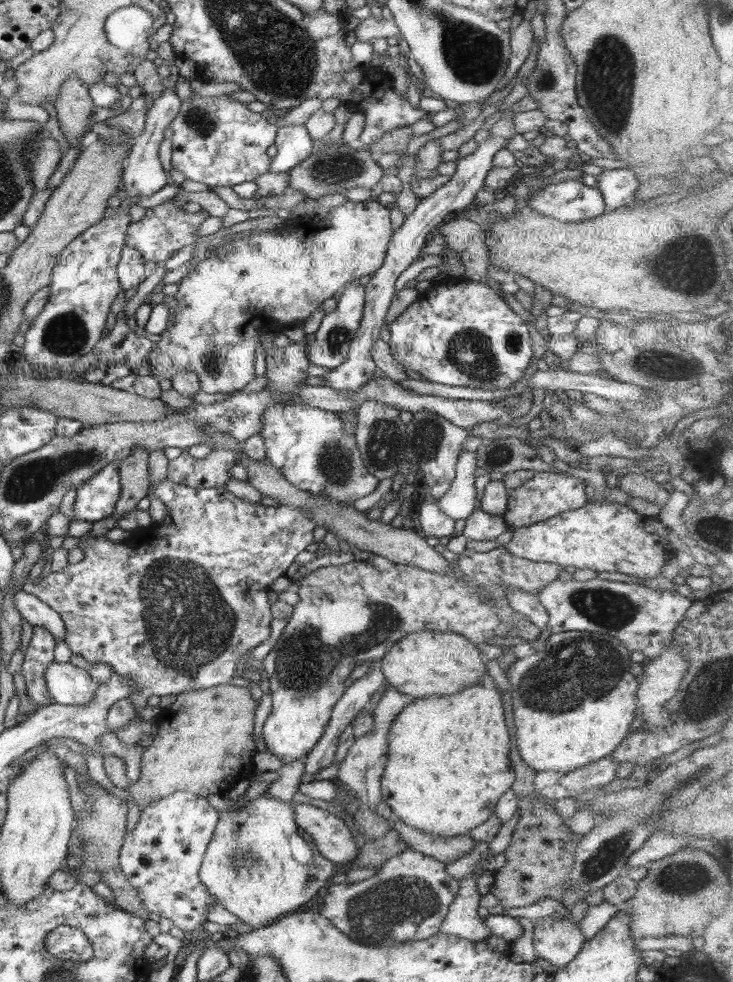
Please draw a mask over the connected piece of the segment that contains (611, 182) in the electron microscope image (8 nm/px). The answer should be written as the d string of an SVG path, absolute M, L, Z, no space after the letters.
M626 168L604 169L599 176L596 187L602 193L604 202L611 210L626 204L635 204L634 196L643 185L632 171L628 171Z

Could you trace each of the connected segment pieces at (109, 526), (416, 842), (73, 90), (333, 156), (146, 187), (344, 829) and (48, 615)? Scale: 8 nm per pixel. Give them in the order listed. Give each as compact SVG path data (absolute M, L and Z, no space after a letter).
M134 449L126 458L118 462L121 496L116 504L116 510L105 521L96 521L87 535L106 535L116 527L116 521L126 513L134 511L139 501L148 496L150 480L148 459L150 452L144 449Z
M393 818L393 828L405 841L407 846L423 855L438 859L438 862L452 863L466 854L470 854L477 841L471 835L434 836L431 833L416 830L404 822Z
M70 75L66 83L62 84L60 94L56 95L54 106L59 128L70 148L74 147L91 128L90 115L96 108L88 87L76 75Z
M327 139L314 142L314 151L308 159L301 164L291 168L289 174L289 187L298 192L302 192L308 198L318 200L321 196L341 192L345 190L362 187L371 189L379 182L386 170L379 166L376 157L366 148L362 148L357 143L348 144L337 142L329 145Z
M164 88L162 96L154 99L153 107L147 110L143 131L138 136L130 138L131 148L123 168L125 186L122 188L128 196L135 196L135 198L137 196L152 196L166 186L167 175L160 162L158 152L160 143L164 138L164 130L171 126L171 122L176 118L181 104L182 100L177 96L174 88Z
M292 800L294 807L294 820L299 828L313 838L318 850L334 864L349 864L358 853L358 846L354 841L354 835L350 828L344 823L344 820L322 808L318 808L311 804L297 804Z
M18 589L17 593L13 594L13 601L22 619L30 623L33 628L42 626L55 636L57 642L64 640L68 634L65 623L51 606L24 589Z

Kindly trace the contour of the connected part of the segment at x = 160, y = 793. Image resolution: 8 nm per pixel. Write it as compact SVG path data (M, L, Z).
M223 684L209 689L193 690L176 695L176 701L157 714L158 735L141 754L138 780L128 788L129 795L142 811L148 802L164 798L178 790L190 791L204 798L212 794L224 796L240 780L251 781L256 771L256 747L253 737L254 711L259 702L248 687Z

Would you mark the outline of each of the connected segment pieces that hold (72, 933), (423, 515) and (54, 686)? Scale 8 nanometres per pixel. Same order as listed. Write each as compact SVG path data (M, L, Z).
M66 924L51 930L45 943L54 956L74 963L84 963L94 955L94 946L89 938L81 930Z
M428 500L418 510L420 530L427 537L455 536L455 521L444 514L438 500Z
M54 661L45 672L48 692L58 704L88 704L94 698L97 683L87 670L74 666L70 661L58 663Z

